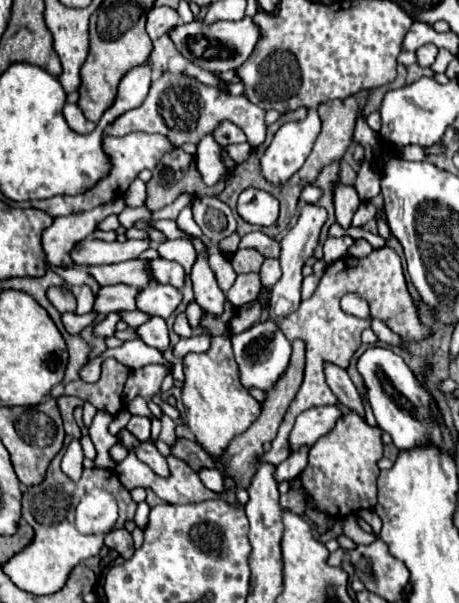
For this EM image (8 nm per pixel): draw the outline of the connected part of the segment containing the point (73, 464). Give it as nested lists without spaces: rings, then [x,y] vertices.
[[[73,440],[69,446],[67,446],[67,452],[63,456],[63,462],[61,462],[61,470],[71,478],[71,480],[79,480],[81,478],[81,470],[83,470],[83,448],[81,448],[81,442],[79,440]]]

